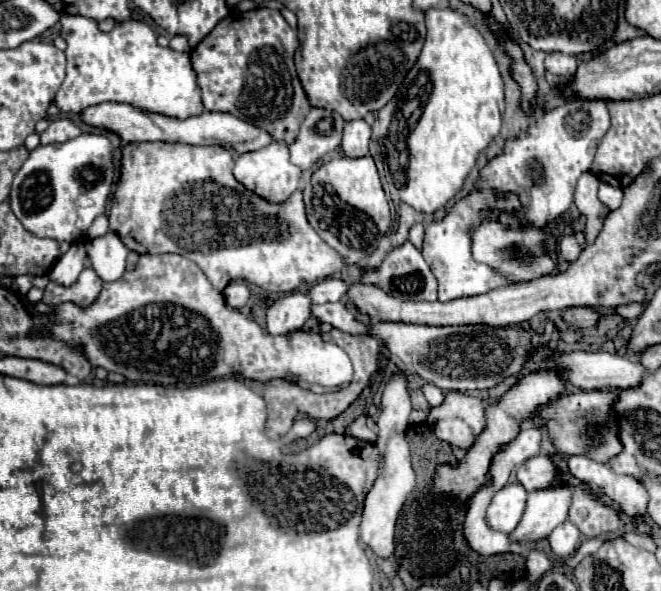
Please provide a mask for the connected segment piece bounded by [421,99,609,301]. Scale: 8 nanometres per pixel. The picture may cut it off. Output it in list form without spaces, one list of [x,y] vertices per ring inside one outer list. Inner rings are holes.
[[[565,101],[561,107],[545,113],[525,135],[509,139],[499,155],[487,161],[479,171],[475,191],[459,199],[451,211],[439,221],[425,223],[423,257],[427,259],[433,275],[439,281],[439,301],[451,301],[469,295],[481,295],[501,285],[515,281],[495,271],[485,263],[477,263],[471,255],[471,231],[485,221],[499,221],[505,227],[527,225],[533,229],[545,229],[549,223],[563,217],[573,205],[575,185],[581,173],[589,171],[595,149],[609,129],[609,113],[605,101]],[[515,193],[521,201],[519,211],[499,211],[497,199]]]

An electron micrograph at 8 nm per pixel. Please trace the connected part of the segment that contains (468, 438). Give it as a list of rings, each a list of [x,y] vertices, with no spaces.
[[[449,393],[441,407],[431,409],[429,423],[437,425],[435,435],[441,441],[467,451],[487,425],[483,401],[479,397]]]

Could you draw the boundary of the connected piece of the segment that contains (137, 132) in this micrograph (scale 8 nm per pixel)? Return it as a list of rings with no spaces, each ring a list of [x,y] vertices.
[[[99,103],[99,105],[89,105],[79,113],[79,119],[95,129],[105,129],[109,133],[115,133],[123,143],[129,141],[179,141],[179,143],[189,143],[189,145],[219,145],[225,149],[235,149],[237,153],[247,153],[247,151],[257,151],[267,145],[271,145],[275,139],[267,135],[267,131],[245,123],[237,119],[231,113],[215,113],[207,111],[197,117],[187,117],[183,121],[171,119],[165,115],[149,113],[143,109],[137,109],[127,103]]]

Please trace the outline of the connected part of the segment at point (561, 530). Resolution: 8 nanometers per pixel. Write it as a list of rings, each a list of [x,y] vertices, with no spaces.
[[[565,521],[561,523],[559,527],[553,529],[553,533],[549,535],[549,545],[551,545],[551,551],[557,555],[557,557],[569,557],[575,553],[575,549],[579,547],[579,529],[571,523],[571,521]]]

